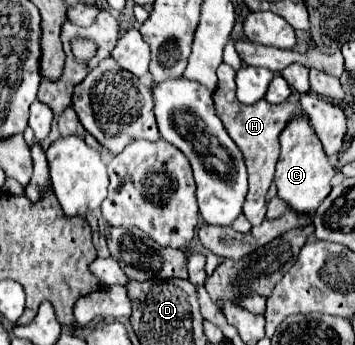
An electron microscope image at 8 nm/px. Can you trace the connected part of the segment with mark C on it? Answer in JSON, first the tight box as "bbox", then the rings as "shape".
{"bbox":[274,117,334,217],"shape":[[[298,117],[292,119],[286,129],[280,135],[280,159],[276,163],[276,175],[274,175],[274,183],[278,187],[278,197],[298,215],[310,217],[318,205],[322,203],[322,199],[330,193],[330,181],[334,177],[334,167],[330,163],[330,159],[324,155],[322,151],[322,143],[318,141],[318,137],[314,135],[314,129],[310,127],[306,117]]]}

